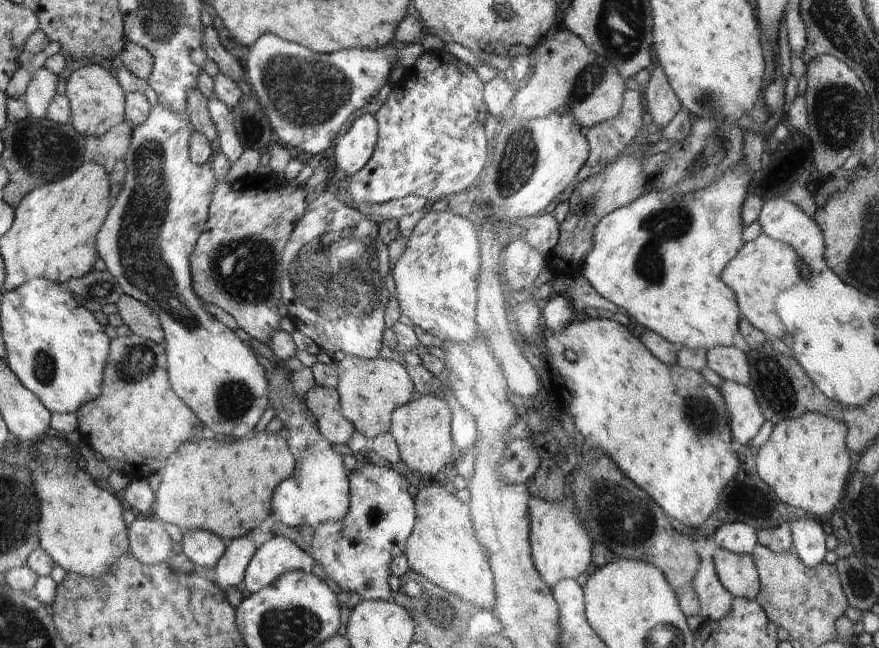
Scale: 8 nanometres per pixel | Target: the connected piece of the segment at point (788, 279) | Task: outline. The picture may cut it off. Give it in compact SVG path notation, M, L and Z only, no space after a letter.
M762 233L754 240L743 244L738 256L734 256L734 260L724 268L722 280L724 284L728 284L728 288L734 290L742 317L747 318L751 325L764 334L782 338L786 328L776 314L775 298L782 291L791 289L801 282L798 268L801 262L795 248Z

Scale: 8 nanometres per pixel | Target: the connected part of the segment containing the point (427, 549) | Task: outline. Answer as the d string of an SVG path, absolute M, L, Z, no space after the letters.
M440 488L438 498L430 494L428 500L416 502L415 513L415 525L404 550L410 570L426 576L430 582L462 600L490 608L494 600L494 582L488 560L472 536L468 505L456 498L451 488Z

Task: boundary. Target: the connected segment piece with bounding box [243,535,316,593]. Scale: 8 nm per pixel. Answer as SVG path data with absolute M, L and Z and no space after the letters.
M273 536L256 549L243 578L248 592L262 591L291 570L311 572L315 560L287 537Z

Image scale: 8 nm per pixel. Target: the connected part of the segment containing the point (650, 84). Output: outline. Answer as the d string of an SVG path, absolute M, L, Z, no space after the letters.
M654 64L652 68L654 68L654 70L652 70L651 72L651 78L646 84L644 93L648 106L647 110L653 118L654 129L658 130L668 125L672 118L674 118L674 116L678 114L678 111L682 107L682 104L677 97L677 94L674 92L672 85L668 82L667 76L666 74L664 74L664 70L660 68L660 64Z

